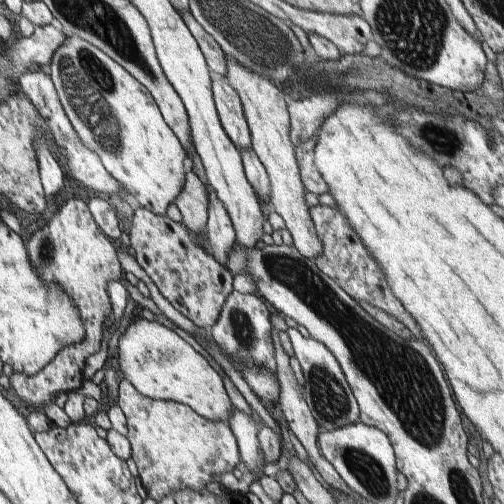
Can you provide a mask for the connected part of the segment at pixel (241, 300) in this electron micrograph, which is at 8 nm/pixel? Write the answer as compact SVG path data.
M233 291L223 305L220 317L209 328L208 334L226 355L239 359L242 363L257 365L277 375L276 348L274 347L274 327L271 323L272 309L264 298L256 293Z

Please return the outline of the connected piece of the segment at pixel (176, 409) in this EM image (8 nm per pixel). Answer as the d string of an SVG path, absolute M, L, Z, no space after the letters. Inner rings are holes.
M122 379L118 386L117 401L115 402L126 415L128 424L129 442L132 445L132 456L139 470L143 486L158 503L171 493L178 493L185 489L204 491L208 483L213 482L216 475L232 473L234 469L241 468L240 446L237 444L236 434L230 429L228 421L209 420L198 415L188 405L174 403L173 401L156 401L144 397L138 392L132 382Z

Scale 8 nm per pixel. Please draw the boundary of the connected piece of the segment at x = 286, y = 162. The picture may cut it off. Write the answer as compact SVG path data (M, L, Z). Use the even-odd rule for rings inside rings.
M226 58L226 61L226 80L240 94L244 104L249 132L252 134L251 148L259 162L264 166L271 183L270 206L284 219L284 223L286 223L286 227L294 239L294 247L298 252L305 258L315 259L321 255L323 249L309 214L310 206L305 200L307 191L302 183L299 165L295 158L293 138L288 138L288 130L292 130L292 123L291 116L288 116L289 110L286 110L284 94L268 78L245 68L231 58Z

